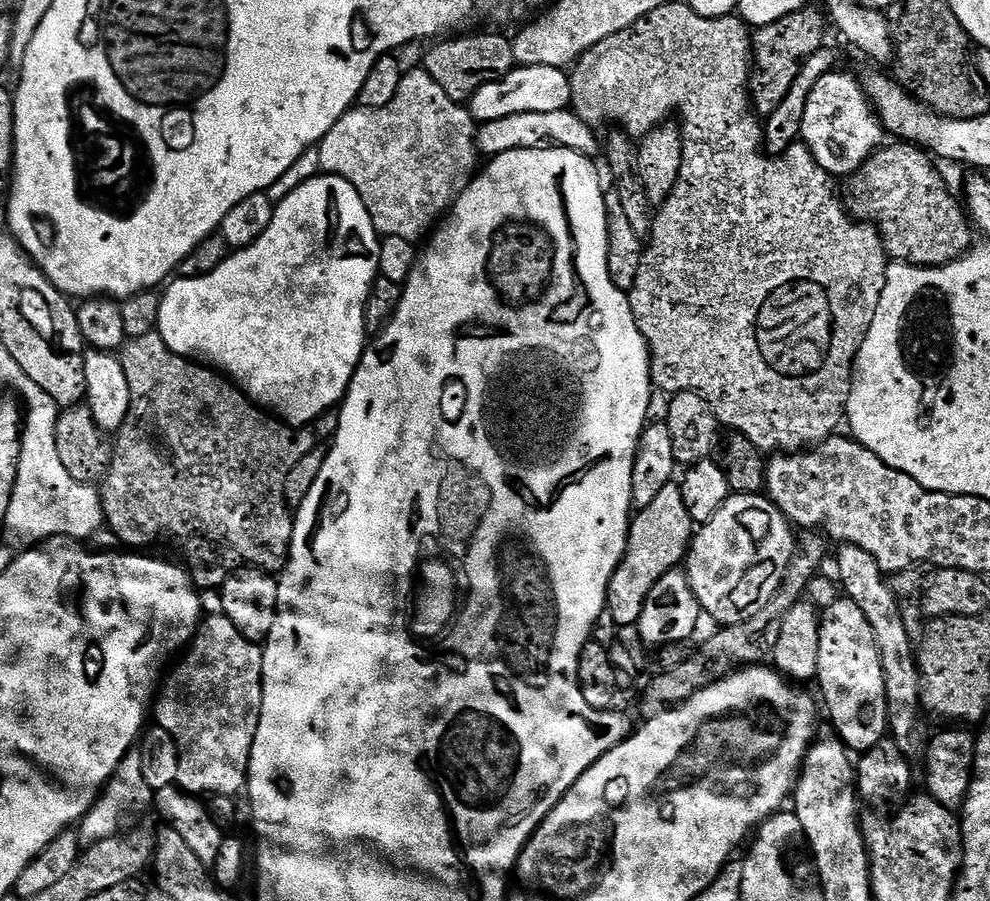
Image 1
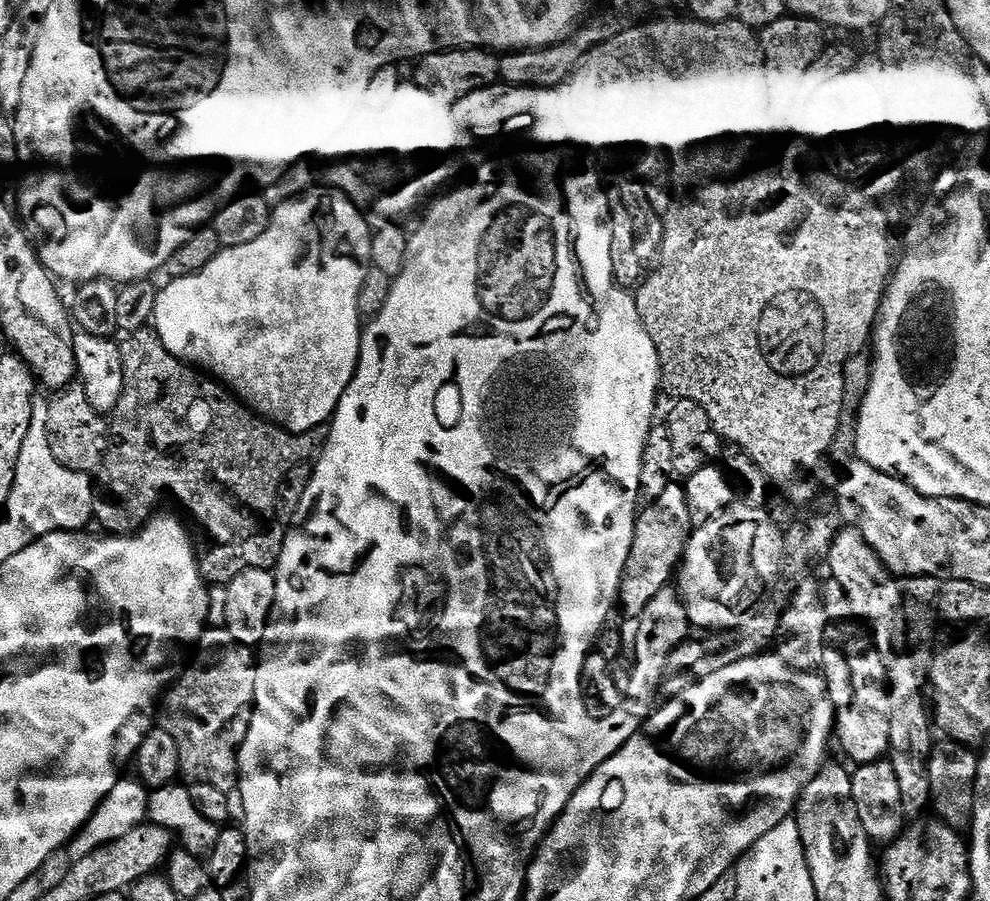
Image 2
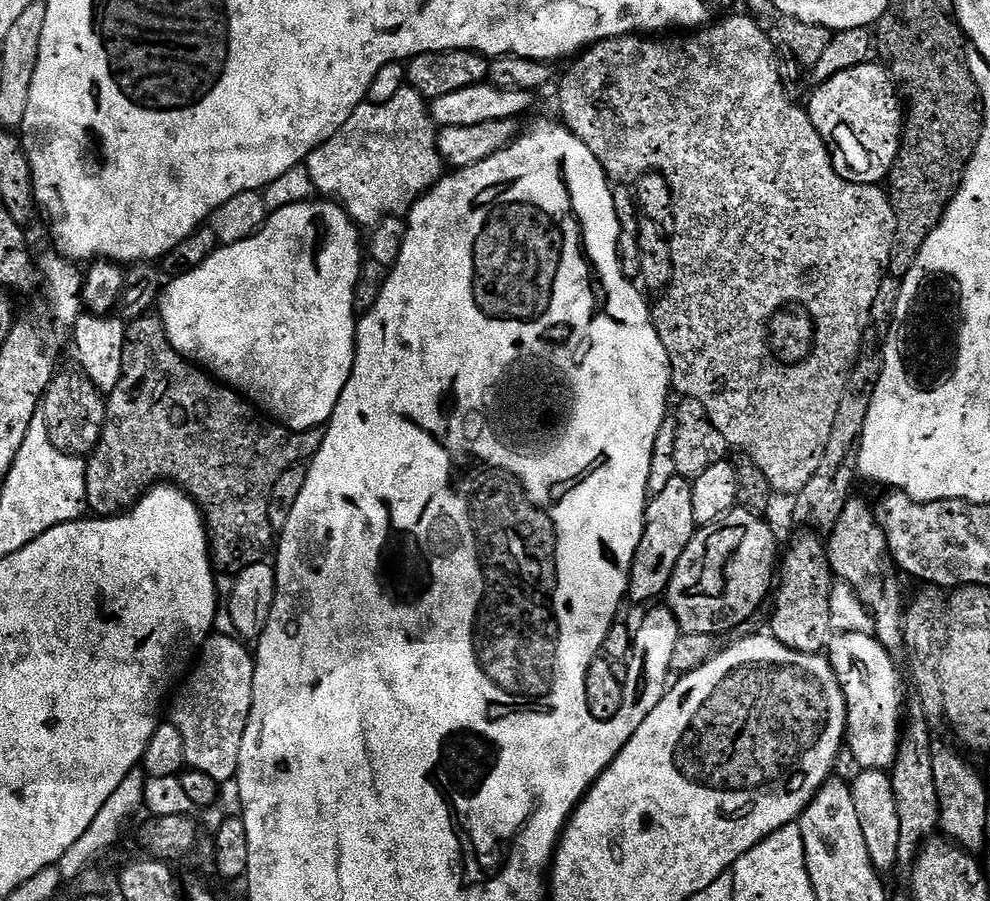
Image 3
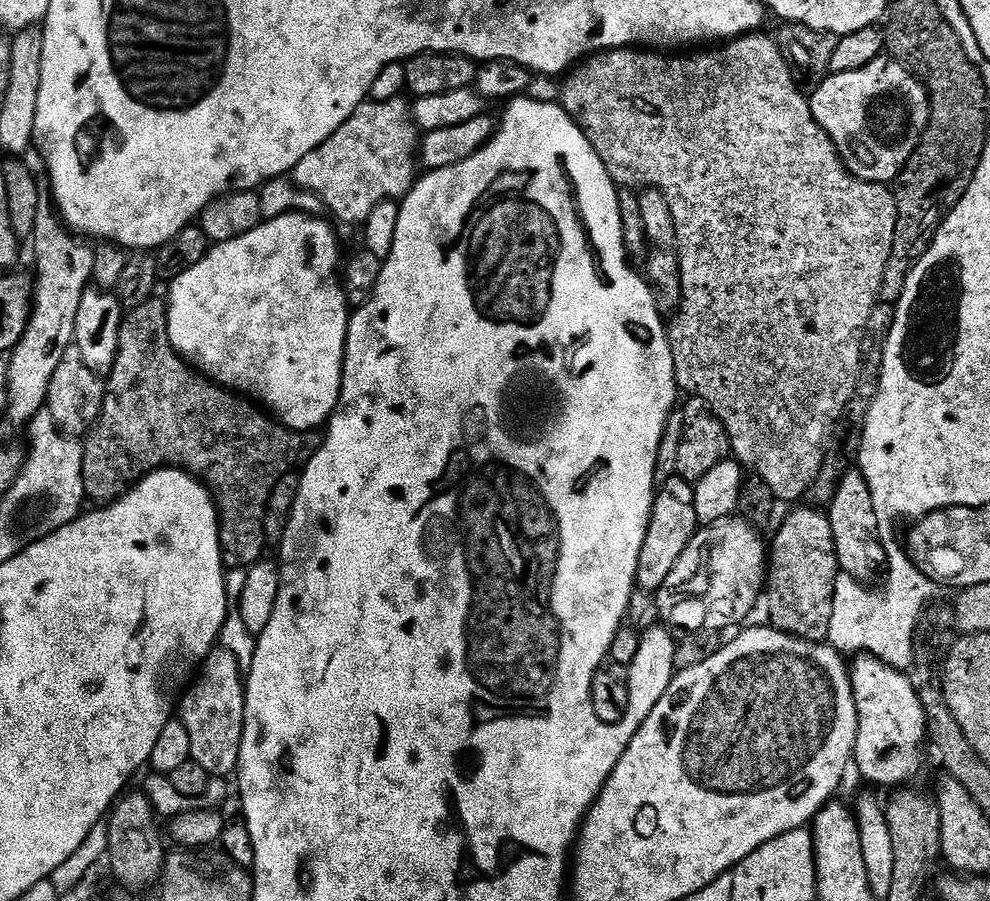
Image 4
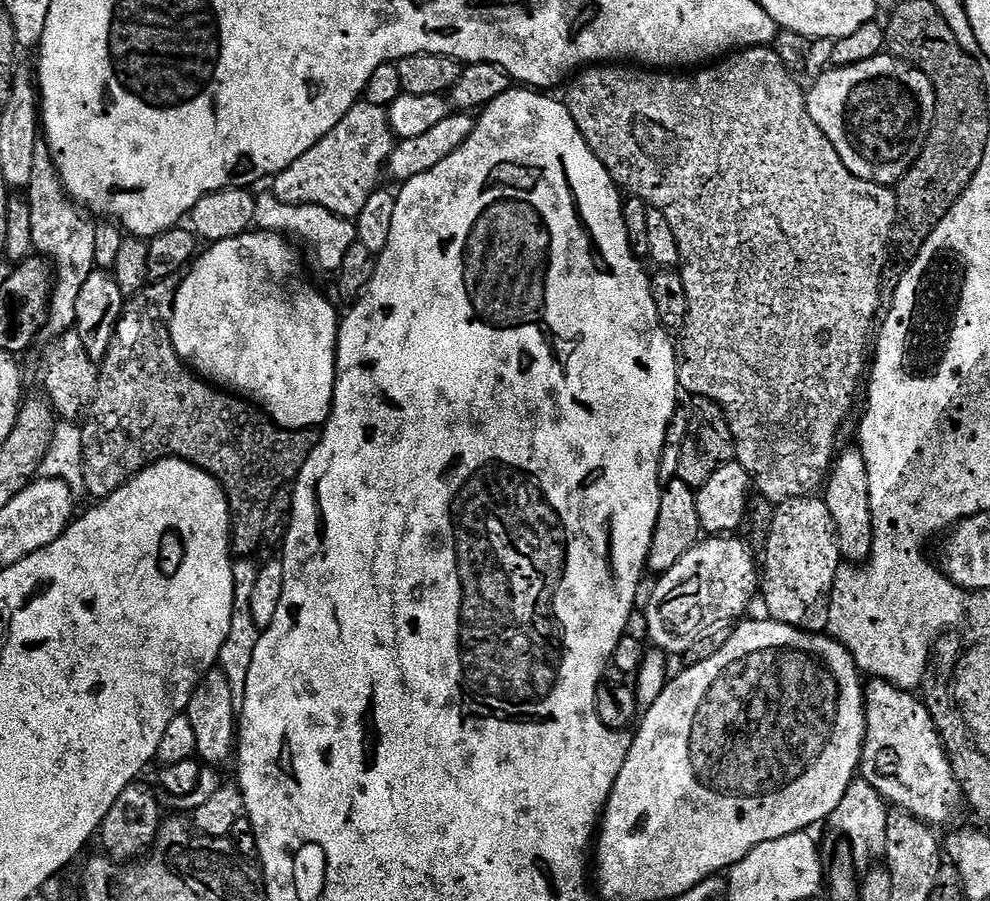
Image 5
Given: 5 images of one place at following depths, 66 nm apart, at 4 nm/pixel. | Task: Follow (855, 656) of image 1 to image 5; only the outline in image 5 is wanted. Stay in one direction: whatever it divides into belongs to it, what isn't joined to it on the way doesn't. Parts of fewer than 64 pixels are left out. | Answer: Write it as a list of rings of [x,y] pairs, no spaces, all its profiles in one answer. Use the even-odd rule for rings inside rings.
[[[872,678],[867,681],[864,689],[864,713],[866,734],[864,752],[860,756],[859,775],[874,786],[889,805],[895,806],[899,811],[909,812],[933,826],[950,823],[955,818],[956,811],[962,808],[960,787],[954,778],[954,770],[950,770],[950,762],[944,753],[940,735],[926,710],[923,699],[886,680]]]

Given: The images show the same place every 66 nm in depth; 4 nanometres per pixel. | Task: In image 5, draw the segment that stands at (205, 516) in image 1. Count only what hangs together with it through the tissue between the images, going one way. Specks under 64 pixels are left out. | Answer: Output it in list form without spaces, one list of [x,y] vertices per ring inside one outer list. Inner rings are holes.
[[[175,279],[158,280],[149,283],[124,305],[124,312],[120,316],[119,322],[116,323],[116,333],[112,339],[110,350],[106,354],[104,361],[99,365],[100,381],[98,382],[96,397],[91,408],[88,409],[86,419],[83,421],[80,429],[82,434],[82,454],[84,455],[84,492],[87,495],[96,496],[92,498],[103,498],[114,494],[127,480],[131,480],[133,476],[138,475],[143,468],[148,468],[151,464],[159,464],[171,460],[192,464],[195,468],[200,469],[201,472],[207,472],[209,477],[215,480],[219,487],[224,489],[224,498],[230,506],[230,514],[232,515],[232,551],[237,557],[248,558],[253,555],[252,551],[256,547],[260,548],[263,545],[263,522],[266,519],[266,510],[270,506],[274,494],[279,488],[291,485],[295,481],[297,474],[304,471],[306,458],[310,458],[313,450],[318,447],[318,436],[311,428],[301,428],[299,430],[280,428],[259,407],[253,406],[247,399],[241,398],[239,395],[225,394],[219,387],[213,386],[207,379],[197,375],[185,361],[177,356],[176,347],[172,341],[172,311],[176,305],[177,287],[178,284]]]

